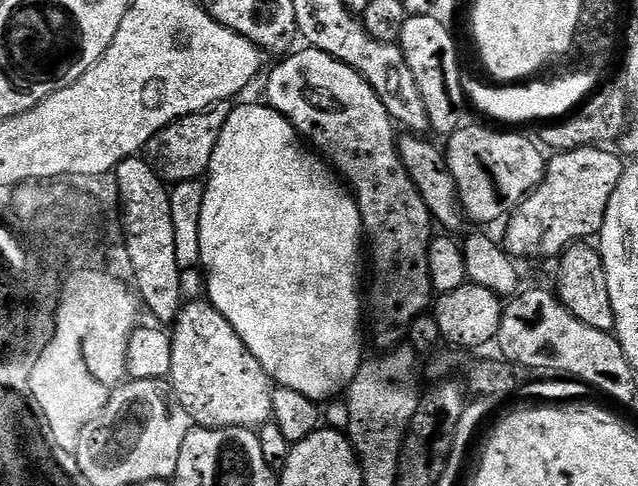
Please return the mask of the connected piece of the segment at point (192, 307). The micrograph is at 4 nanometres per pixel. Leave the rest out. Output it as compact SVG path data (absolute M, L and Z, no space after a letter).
M210 302L204 304L185 303L178 312L174 323L170 328L170 337L172 349L170 350L170 370L167 375L169 381L172 380L172 388L170 384L170 392L176 403L184 407L184 415L188 417L193 425L201 428L250 428L259 430L263 424L272 420L272 393L274 385L272 379L265 374L258 361L256 361L246 350L246 346L238 338L238 334L230 326L230 322L226 322L226 318L222 318L222 314Z

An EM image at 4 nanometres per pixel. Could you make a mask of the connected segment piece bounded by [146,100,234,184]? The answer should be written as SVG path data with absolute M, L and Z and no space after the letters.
M228 100L215 103L206 111L195 112L192 115L183 116L172 124L168 124L148 144L146 149L149 154L156 158L160 154L161 177L170 184L177 184L182 181L201 179L206 173L217 140L233 110L233 103Z

